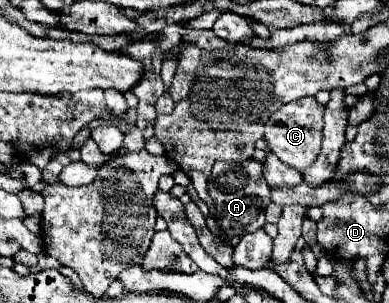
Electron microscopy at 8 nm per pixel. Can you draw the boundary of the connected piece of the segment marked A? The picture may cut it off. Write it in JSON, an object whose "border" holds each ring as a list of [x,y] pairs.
{"border":[[[244,160],[244,162],[218,162],[212,168],[212,176],[208,178],[208,190],[210,196],[216,202],[216,208],[210,210],[210,222],[208,228],[214,230],[214,236],[218,236],[224,244],[234,246],[246,232],[254,232],[262,228],[264,224],[264,210],[270,204],[270,188],[262,180],[262,162],[258,160]]]}

